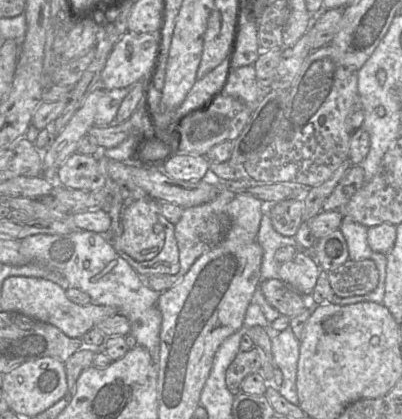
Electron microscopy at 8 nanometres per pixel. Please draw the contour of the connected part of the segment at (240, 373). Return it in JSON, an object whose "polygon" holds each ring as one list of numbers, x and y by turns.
{"polygon":[[258,348,250,351,240,351,226,371,226,386,228,390,237,395,241,393,241,382,249,374,257,373,264,366,265,354]]}

